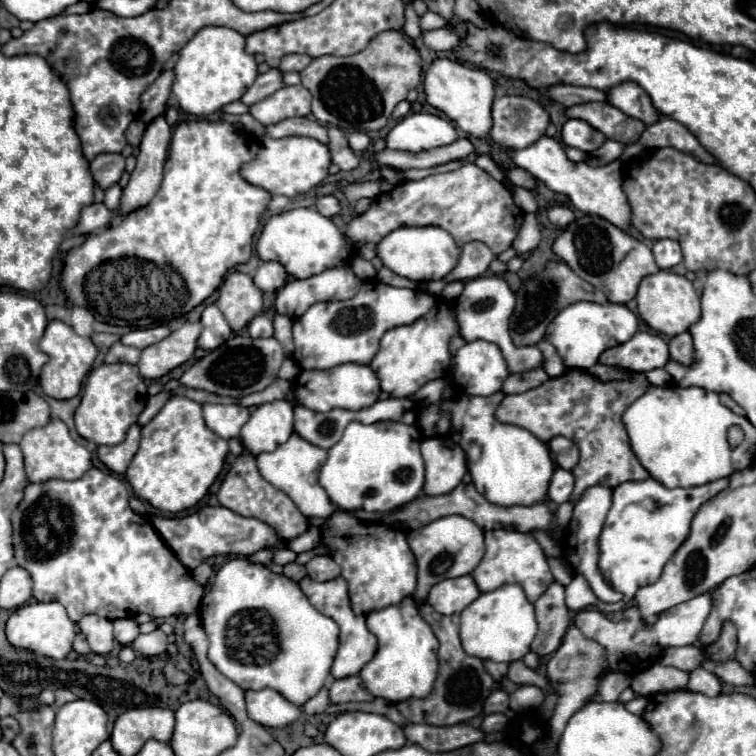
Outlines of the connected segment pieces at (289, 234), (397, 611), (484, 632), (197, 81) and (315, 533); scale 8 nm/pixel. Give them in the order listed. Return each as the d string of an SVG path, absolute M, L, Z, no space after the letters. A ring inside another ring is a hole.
M300 207L272 215L260 233L256 253L262 261L282 263L288 275L296 279L308 279L310 275L318 275L326 267L334 267L338 263L346 265L354 255L354 251L348 249L342 231L314 207Z
M406 597L400 605L390 605L380 611L370 611L366 615L368 629L378 639L376 655L362 667L360 677L374 697L398 703L410 697L426 697L438 673L438 639L434 637L430 625L420 617L414 601Z
M516 583L502 585L494 591L482 593L460 613L460 641L468 655L512 663L522 659L530 651L530 643L536 635L534 605L526 599L522 587Z
M202 27L180 51L174 65L172 95L178 105L196 117L208 117L222 105L238 101L258 75L256 61L244 51L244 35L228 27Z
M314 525L308 527L306 533L302 533L298 539L292 539L288 543L288 547L294 551L294 553L302 553L302 551L310 551L314 549L314 545L320 541L320 529L316 529Z

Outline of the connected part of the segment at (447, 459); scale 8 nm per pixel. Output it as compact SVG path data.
M426 437L422 441L422 459L426 463L424 495L446 495L466 475L462 447L446 437Z

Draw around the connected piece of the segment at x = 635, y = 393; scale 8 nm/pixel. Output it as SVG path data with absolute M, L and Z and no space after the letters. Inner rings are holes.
M570 369L562 377L548 379L544 385L530 389L522 395L506 395L504 401L496 409L496 417L502 423L518 425L528 429L532 435L542 439L544 443L556 435L564 435L568 439L578 441L580 461L574 467L574 493L572 501L584 493L586 487L592 485L608 485L618 487L626 481L644 481L648 479L648 471L640 465L636 455L630 449L626 429L620 421L624 409L634 403L648 387L648 381L642 373L634 373L632 381L608 381L602 383L594 379L588 371Z

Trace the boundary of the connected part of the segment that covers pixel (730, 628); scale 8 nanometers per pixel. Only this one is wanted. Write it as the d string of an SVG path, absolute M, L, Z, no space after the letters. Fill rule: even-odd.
M726 623L718 643L706 647L706 657L716 661L726 661L734 655L734 647L736 647L736 629L732 623Z

